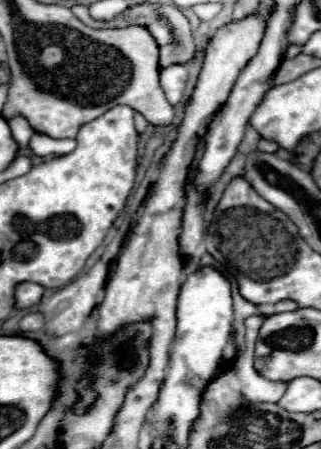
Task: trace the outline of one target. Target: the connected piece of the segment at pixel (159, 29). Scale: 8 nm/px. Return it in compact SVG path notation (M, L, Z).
M157 17L157 21L153 21L149 25L149 33L155 37L155 41L159 45L167 45L167 43L173 43L175 35L173 35L173 29L169 27L167 19L165 17Z

